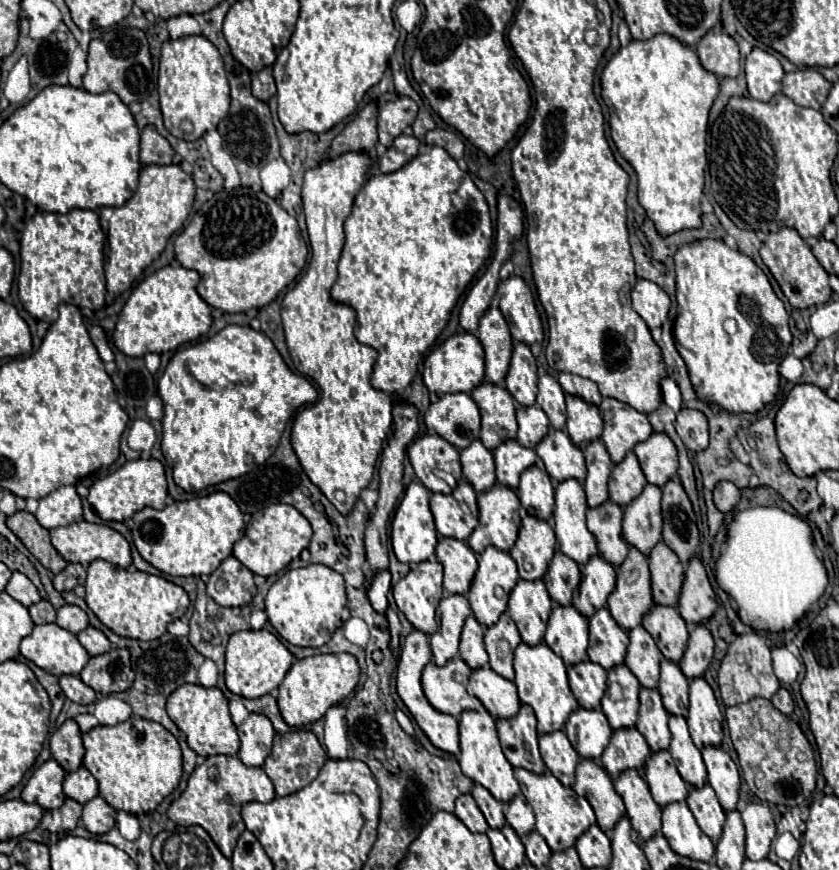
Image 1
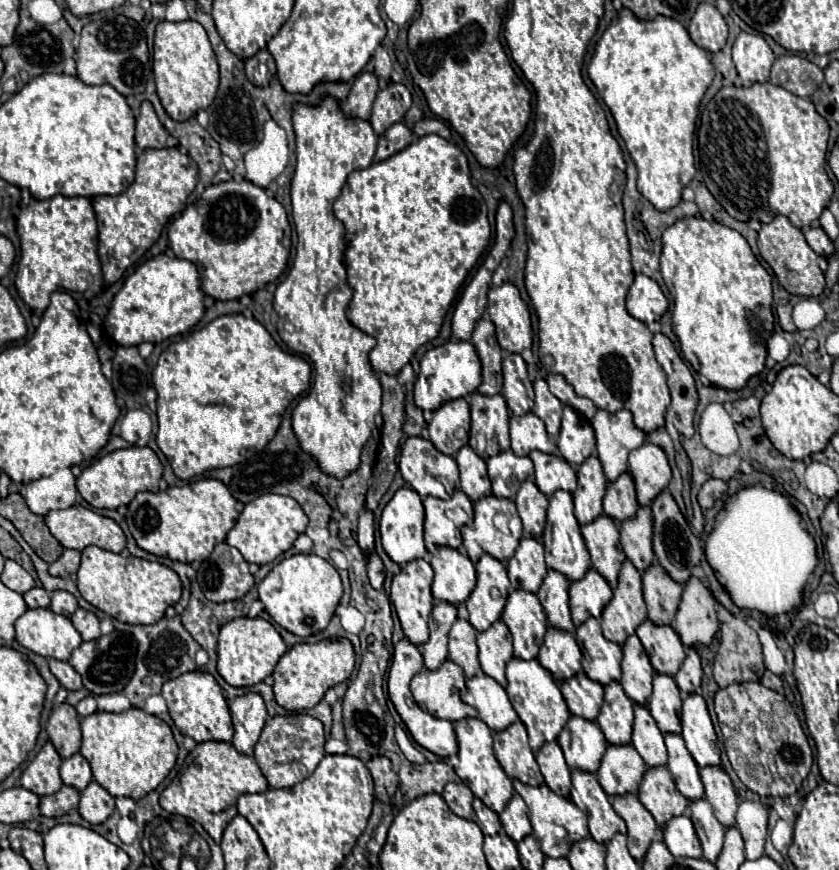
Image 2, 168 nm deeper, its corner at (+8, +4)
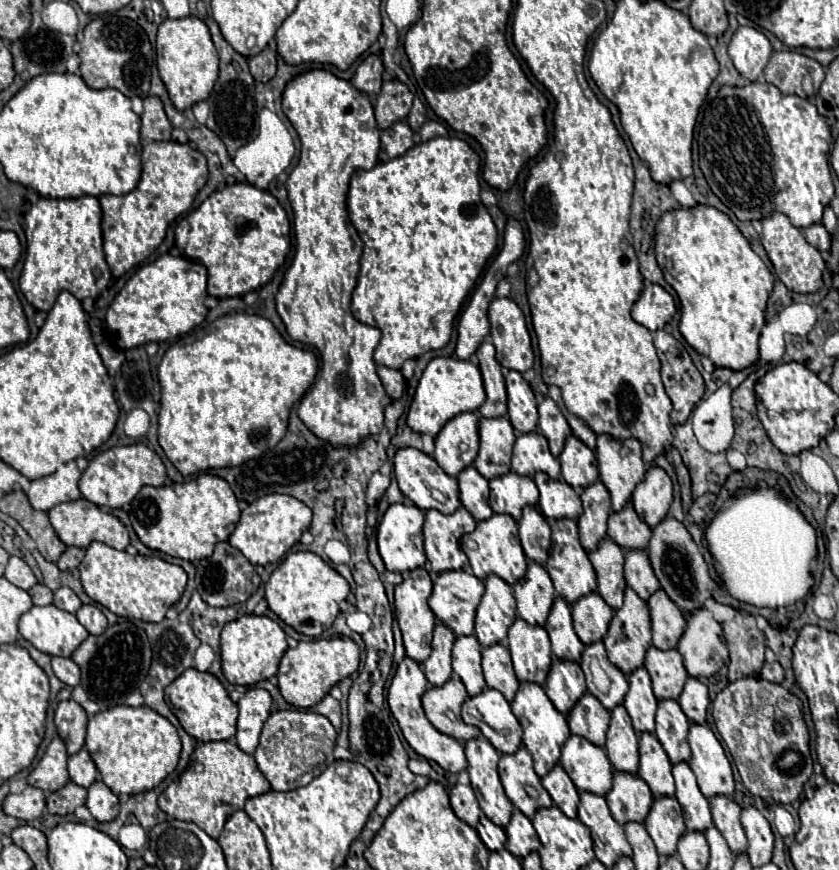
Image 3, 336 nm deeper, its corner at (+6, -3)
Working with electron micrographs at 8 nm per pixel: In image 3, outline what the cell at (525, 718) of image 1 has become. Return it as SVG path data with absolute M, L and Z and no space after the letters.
M525 747L513 755L501 755L499 775L515 809L529 819L533 819L537 809L553 805L549 793L541 785L541 779L533 771L533 759Z

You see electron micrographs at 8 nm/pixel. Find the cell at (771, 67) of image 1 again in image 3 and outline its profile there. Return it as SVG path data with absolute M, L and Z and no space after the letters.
M739 27L729 45L727 45L729 57L735 65L735 69L747 77L749 81L759 81L765 69L765 63L769 61L769 55L773 53L773 47L769 39L755 27Z

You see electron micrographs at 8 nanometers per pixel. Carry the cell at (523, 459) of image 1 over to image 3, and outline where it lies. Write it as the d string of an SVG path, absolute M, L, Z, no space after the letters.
M507 473L503 477L491 479L491 509L495 513L505 513L511 515L515 521L521 519L521 513L525 507L535 507L539 501L539 491L537 485L533 483L531 477L521 477L517 473Z

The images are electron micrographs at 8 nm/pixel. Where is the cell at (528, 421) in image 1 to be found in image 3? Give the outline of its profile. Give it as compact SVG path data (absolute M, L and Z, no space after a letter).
M539 431L517 437L513 447L511 469L523 477L533 477L539 471L547 473L555 481L561 477L561 465L551 455L547 439Z

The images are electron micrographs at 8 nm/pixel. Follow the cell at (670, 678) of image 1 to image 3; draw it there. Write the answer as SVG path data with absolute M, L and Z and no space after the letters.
M673 699L661 701L657 709L655 735L673 765L681 761L689 761L691 757L689 743L687 743L687 731L689 731L689 719L681 711L679 703Z

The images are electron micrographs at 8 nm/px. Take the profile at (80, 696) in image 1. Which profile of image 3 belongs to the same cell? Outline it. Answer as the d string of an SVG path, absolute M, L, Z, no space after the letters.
M53 657L51 659L53 663L53 671L55 675L65 683L65 685L79 685L79 679L81 679L81 671L79 667L75 665L75 661L71 657Z

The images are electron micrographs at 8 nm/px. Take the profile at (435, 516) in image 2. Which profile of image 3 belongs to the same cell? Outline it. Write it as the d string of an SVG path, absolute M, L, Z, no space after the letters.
M459 507L453 515L443 515L435 509L425 513L425 557L437 575L469 565L467 555L461 551L461 537L473 529L475 519L465 507Z

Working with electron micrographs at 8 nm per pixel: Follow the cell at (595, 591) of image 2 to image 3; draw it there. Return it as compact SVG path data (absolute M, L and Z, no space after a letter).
M589 593L571 607L571 615L577 637L585 645L591 645L605 637L613 609L603 601L599 593Z

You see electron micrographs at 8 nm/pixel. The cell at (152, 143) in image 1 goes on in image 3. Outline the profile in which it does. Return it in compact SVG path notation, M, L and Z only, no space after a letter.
M145 97L143 99L143 115L141 115L141 137L143 139L153 139L153 141L169 141L171 139L171 123L165 115L163 103L157 97Z

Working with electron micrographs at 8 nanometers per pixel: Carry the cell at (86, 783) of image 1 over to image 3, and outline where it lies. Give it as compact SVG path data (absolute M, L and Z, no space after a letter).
M81 749L79 753L69 757L69 775L71 781L75 781L81 787L89 787L93 781L97 781L99 771L91 759L91 755L87 753L87 749Z

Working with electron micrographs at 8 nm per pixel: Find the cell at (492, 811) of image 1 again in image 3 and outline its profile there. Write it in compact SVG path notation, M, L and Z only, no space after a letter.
M484 814L481 815L476 830L491 852L501 851L505 848L506 833L504 828L495 825Z

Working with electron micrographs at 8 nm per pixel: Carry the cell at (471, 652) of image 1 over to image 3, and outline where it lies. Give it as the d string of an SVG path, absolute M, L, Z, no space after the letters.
M475 635L457 637L453 646L453 671L461 677L471 697L485 689L485 679L481 671L481 645Z

